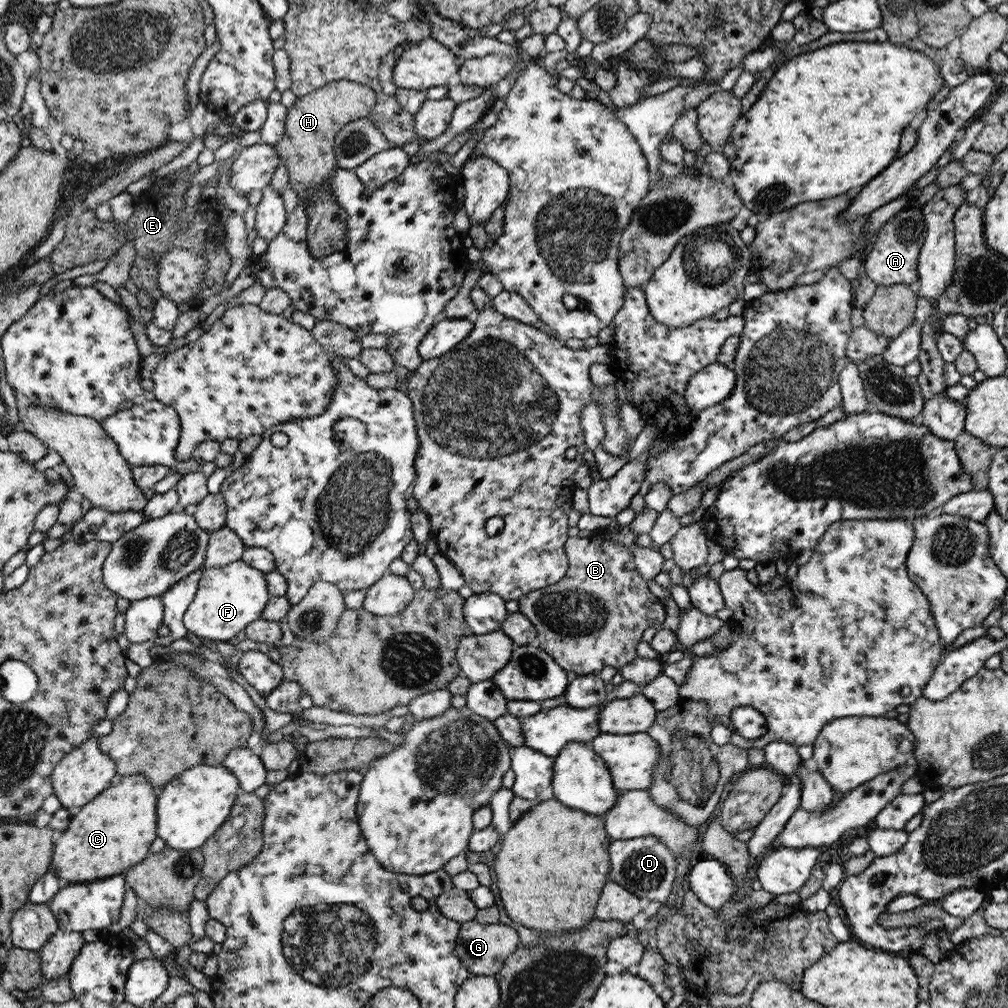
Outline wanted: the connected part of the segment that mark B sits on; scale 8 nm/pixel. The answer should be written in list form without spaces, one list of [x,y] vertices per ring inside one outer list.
[[[575,532],[565,543],[569,558],[569,570],[561,581],[553,585],[530,591],[520,597],[518,611],[527,616],[537,630],[539,646],[552,655],[566,671],[574,671],[577,676],[600,673],[607,666],[619,669],[636,657],[637,646],[642,640],[642,632],[654,622],[663,622],[666,616],[664,602],[656,598],[638,571],[628,570],[626,564],[633,560],[628,547],[618,548],[617,542],[604,538],[600,546],[596,538],[579,538]]]

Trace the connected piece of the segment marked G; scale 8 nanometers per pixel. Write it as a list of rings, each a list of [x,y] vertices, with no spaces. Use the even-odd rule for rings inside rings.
[[[474,920],[460,923],[455,955],[472,975],[494,975],[505,963],[505,960],[521,944],[518,933],[508,925],[496,924],[484,925]]]

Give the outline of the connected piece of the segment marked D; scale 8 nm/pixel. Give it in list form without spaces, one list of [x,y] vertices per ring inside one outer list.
[[[656,837],[615,840],[610,845],[610,858],[613,863],[611,881],[629,890],[638,898],[659,900],[664,905],[680,871],[676,858],[666,843]]]

